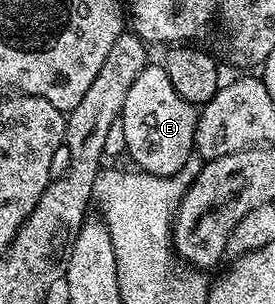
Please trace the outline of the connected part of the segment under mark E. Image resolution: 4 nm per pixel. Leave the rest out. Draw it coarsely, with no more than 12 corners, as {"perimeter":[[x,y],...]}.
{"perimeter":[[150,63],[120,118],[139,170],[171,177],[195,152],[195,106]]}

